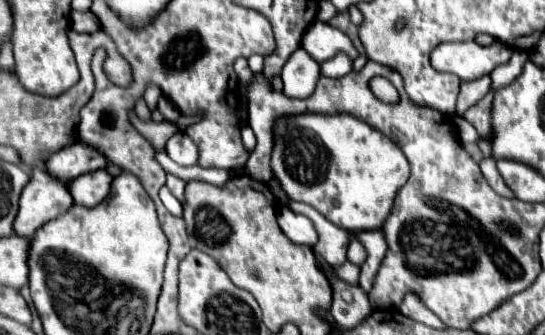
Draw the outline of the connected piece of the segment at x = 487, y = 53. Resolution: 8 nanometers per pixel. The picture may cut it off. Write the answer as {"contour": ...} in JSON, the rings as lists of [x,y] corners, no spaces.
{"contour":[[[476,41],[442,43],[432,51],[432,67],[454,73],[460,81],[474,81],[509,61],[512,50],[505,46],[499,41],[490,47],[482,47]]]}

